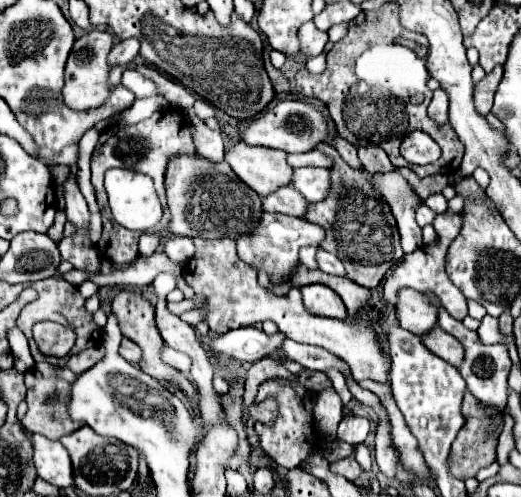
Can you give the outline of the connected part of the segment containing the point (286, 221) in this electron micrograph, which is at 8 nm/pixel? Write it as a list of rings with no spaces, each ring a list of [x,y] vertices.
[[[262,213],[258,225],[248,235],[238,237],[236,245],[238,245],[240,259],[244,259],[246,263],[252,263],[260,269],[266,269],[270,273],[272,283],[280,285],[280,283],[284,283],[284,279],[292,271],[292,267],[296,267],[298,249],[302,245],[318,247],[322,239],[324,239],[324,229],[306,219],[290,217],[290,215],[282,215],[282,213]]]

